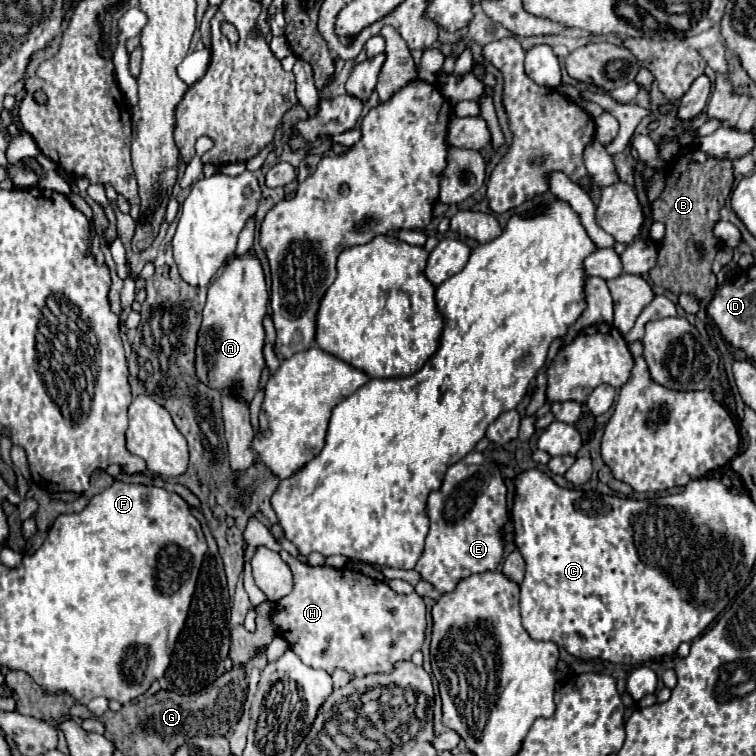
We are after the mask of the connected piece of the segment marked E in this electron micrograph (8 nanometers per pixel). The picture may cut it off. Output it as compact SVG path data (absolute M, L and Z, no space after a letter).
M470 452L466 458L460 462L452 464L444 476L444 482L438 490L430 492L426 512L430 518L430 532L426 536L424 544L424 554L420 556L416 564L416 572L424 580L428 580L438 592L450 592L458 584L458 580L476 574L476 572L488 572L488 570L498 570L502 554L504 554L504 526L510 520L508 506L506 506L506 484L502 480L500 470L492 460L488 460L480 452Z

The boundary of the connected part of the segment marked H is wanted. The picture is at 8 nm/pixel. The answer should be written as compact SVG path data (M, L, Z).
M286 550L280 554L294 574L294 590L276 602L274 622L304 664L330 674L334 668L344 668L352 676L366 676L372 672L390 672L394 662L410 660L410 656L420 650L426 630L426 606L416 592L402 596L390 590L386 582L372 580L360 572L302 564Z

